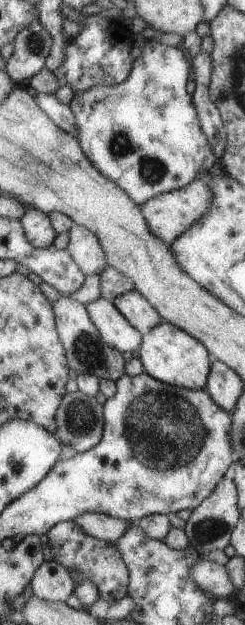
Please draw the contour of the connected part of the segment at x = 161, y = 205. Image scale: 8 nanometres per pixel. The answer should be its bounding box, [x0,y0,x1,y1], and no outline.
[140,179,213,245]

